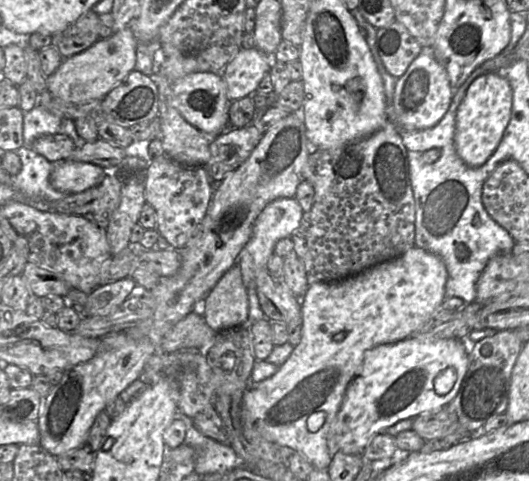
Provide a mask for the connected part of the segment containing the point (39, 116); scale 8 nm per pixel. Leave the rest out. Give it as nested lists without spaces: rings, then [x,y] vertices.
[[[39,105],[28,112],[24,112],[23,145],[31,147],[33,142],[43,135],[60,133],[62,120],[63,118],[60,116]]]

